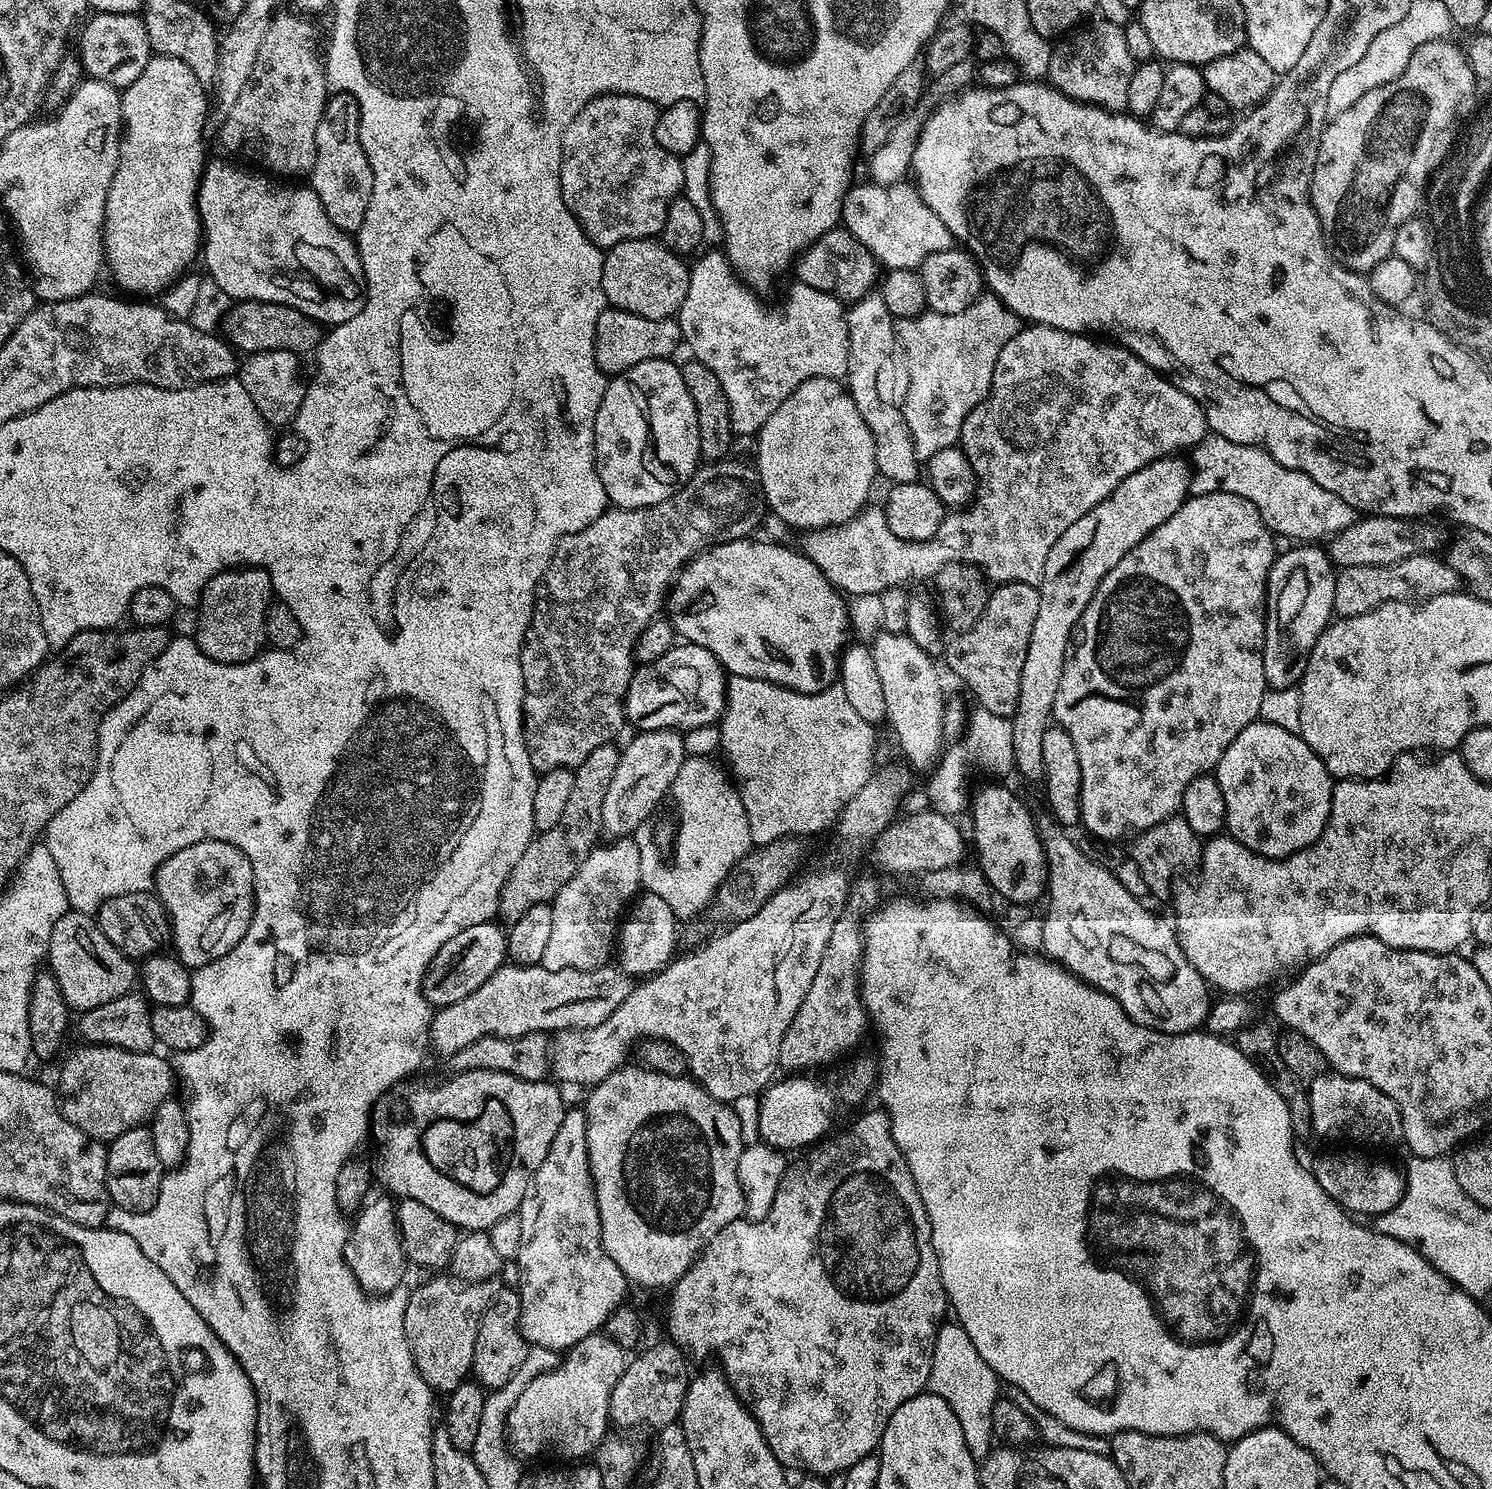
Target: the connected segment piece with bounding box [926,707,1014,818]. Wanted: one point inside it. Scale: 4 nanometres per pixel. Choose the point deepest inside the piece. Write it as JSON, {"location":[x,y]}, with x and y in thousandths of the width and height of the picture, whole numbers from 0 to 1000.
{"location":[662,503]}

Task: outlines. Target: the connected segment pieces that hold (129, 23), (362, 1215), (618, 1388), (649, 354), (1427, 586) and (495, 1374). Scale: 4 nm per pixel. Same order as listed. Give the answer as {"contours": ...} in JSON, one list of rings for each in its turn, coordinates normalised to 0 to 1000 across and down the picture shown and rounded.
{"contours":[[[[66,8],[60,10],[58,13],[59,17],[54,21],[54,44],[61,53],[71,55],[78,60],[86,59],[90,52],[98,47],[98,42],[103,36],[96,13],[91,9]]],[[[250,803],[238,815],[239,820],[235,820],[233,833],[231,835],[231,847],[235,850],[242,865],[247,869],[265,868],[263,867],[271,860],[272,844],[268,833],[268,824],[265,820],[266,807],[262,803],[257,803]]],[[[450,901],[437,903],[433,905],[427,907],[424,910],[427,911],[419,915],[417,925],[414,925],[410,934],[408,950],[412,957],[425,959],[428,956],[435,956],[438,960],[442,960],[456,953],[462,926],[462,914],[459,909]]],[[[408,206],[403,211],[401,211],[397,236],[403,250],[411,253],[422,248],[422,246],[428,246],[428,243],[452,240],[453,233],[456,233],[456,231],[456,218],[452,214],[436,215]]],[[[950,372],[929,380],[905,380],[896,383],[894,391],[893,412],[896,414],[916,412],[932,403],[951,404],[972,399],[979,394],[978,385],[971,379],[970,375]]],[[[336,864],[335,868],[326,877],[320,891],[320,899],[318,901],[318,912],[316,923],[318,929],[325,934],[339,931],[342,925],[350,917],[355,903],[349,895],[349,868]]]]}

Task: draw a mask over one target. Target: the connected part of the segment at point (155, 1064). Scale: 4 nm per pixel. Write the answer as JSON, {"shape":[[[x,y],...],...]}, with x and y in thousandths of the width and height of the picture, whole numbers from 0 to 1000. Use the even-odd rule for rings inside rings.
{"shape":[[[58,700],[54,702],[46,710],[42,710],[43,718],[40,720],[40,725],[46,730],[46,737],[40,739],[40,745],[47,754],[52,756],[54,760],[57,760],[62,766],[74,767],[79,764],[79,762],[84,762],[84,759],[99,756],[107,741],[116,735],[115,730],[119,728],[116,715],[115,717],[109,710],[104,709],[104,706],[88,707],[76,702]]]}

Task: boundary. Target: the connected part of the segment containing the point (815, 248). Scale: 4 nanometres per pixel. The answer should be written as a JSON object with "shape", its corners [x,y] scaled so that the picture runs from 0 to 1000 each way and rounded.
{"shape":[[[561,152],[556,154],[554,157],[551,157],[551,160],[546,162],[544,167],[536,170],[535,174],[532,177],[533,183],[533,187],[536,190],[546,192],[546,195],[556,196],[564,203],[573,203],[582,198],[588,193],[588,186],[590,185],[591,180],[583,171],[583,168],[580,168],[580,165],[578,165],[578,163],[575,163],[575,160],[572,157],[570,157],[568,153],[565,152]]]}

